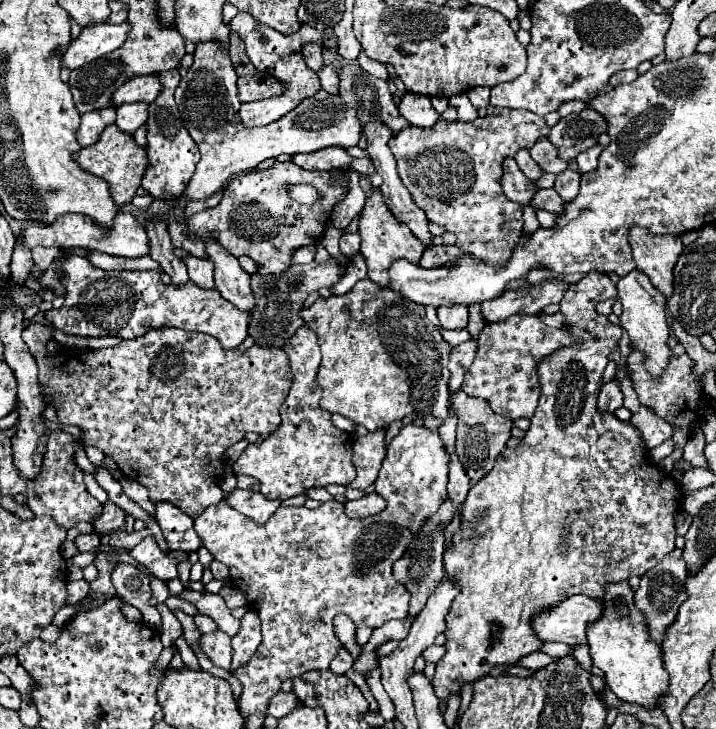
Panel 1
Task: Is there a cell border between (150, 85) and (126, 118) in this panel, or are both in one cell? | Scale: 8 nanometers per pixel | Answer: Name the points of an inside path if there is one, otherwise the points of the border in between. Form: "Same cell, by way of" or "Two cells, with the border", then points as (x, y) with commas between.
Two cells, with the border (116, 107), (131, 102), (145, 101), (149, 103)

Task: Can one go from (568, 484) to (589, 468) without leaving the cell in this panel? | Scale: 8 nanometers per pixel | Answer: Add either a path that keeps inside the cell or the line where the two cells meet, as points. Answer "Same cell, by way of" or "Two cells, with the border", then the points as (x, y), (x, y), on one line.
Same cell, by way of (582, 476)

